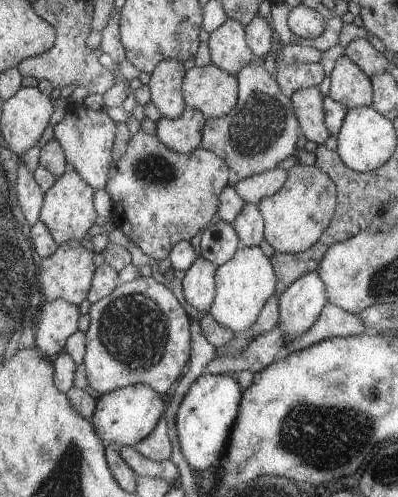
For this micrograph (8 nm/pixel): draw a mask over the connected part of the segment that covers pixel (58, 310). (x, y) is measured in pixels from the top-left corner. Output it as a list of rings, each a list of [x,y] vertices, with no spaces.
[[[63,298],[46,302],[34,328],[34,345],[45,357],[61,354],[67,338],[78,331],[79,316],[79,308]]]

